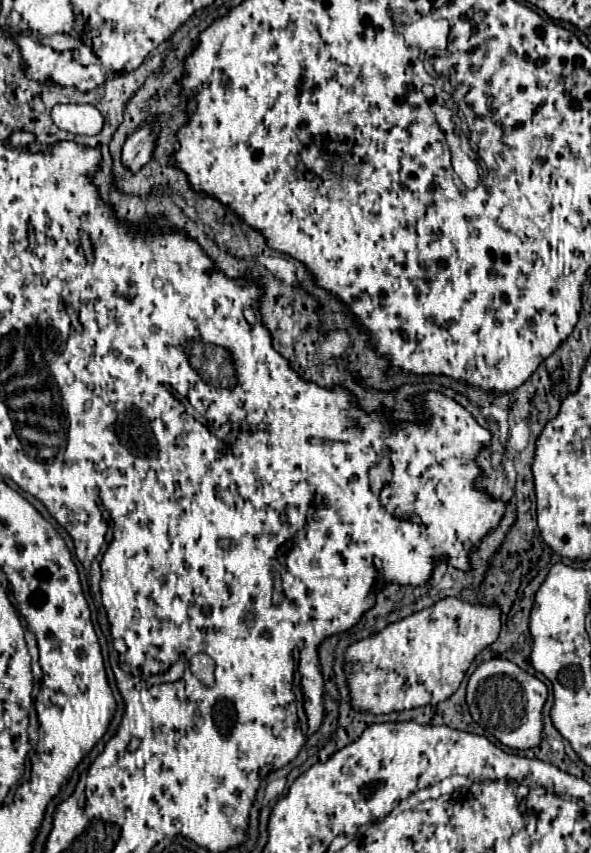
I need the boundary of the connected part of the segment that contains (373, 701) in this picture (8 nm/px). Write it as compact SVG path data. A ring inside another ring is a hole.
M446 597L444 601L418 611L402 621L396 621L382 629L380 633L362 639L348 647L346 661L358 661L360 671L356 673L356 679L350 679L350 693L352 693L352 707L356 711L370 711L376 715L386 715L392 711L404 711L414 709L422 705L438 705L450 697L460 681L464 679L470 663L474 657L492 645L498 639L500 633L500 609L498 607L484 607L484 605L470 605L454 597ZM390 683L400 683L400 689L392 689Z

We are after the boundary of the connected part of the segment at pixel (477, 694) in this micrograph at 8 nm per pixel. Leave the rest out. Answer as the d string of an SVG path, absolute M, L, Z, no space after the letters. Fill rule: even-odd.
M496 657L478 665L468 679L468 707L472 719L510 749L532 749L542 739L542 709L548 699L548 687L534 675L522 671L516 663Z

